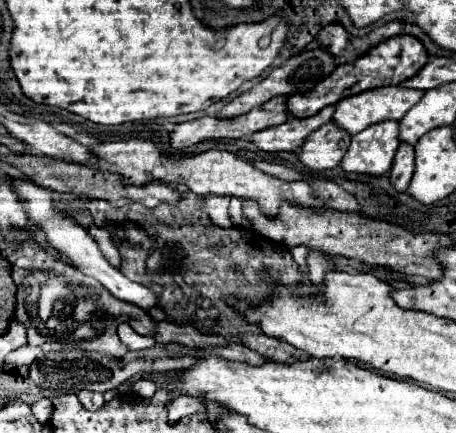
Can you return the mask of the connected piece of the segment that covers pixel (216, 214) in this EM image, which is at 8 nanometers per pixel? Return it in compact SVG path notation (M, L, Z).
M205 196L205 212L211 216L213 224L219 228L231 228L231 220L227 218L227 206L229 206L229 198L223 196Z

